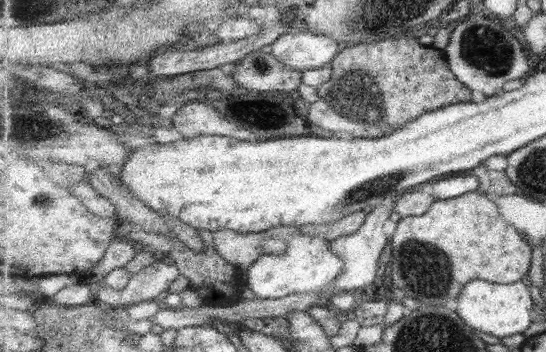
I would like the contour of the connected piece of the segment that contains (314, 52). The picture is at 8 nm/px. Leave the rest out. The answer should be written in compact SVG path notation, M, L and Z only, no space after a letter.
M294 29L282 34L271 47L271 53L282 64L301 72L332 64L334 58L342 51L338 42L326 35Z

